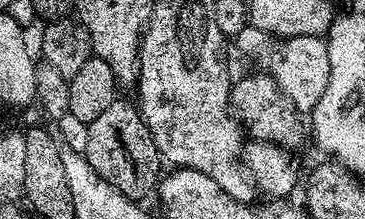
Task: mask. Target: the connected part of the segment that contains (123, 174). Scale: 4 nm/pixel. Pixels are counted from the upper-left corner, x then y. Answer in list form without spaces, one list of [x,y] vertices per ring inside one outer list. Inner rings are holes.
[[[124,96],[117,97],[116,102],[110,104],[106,112],[102,112],[102,116],[88,123],[88,131],[90,140],[86,140],[84,159],[107,182],[111,182],[133,200],[144,200],[151,190],[153,193],[157,189],[162,177],[160,149],[156,147],[150,128],[144,123],[144,117],[133,103],[131,106]]]

